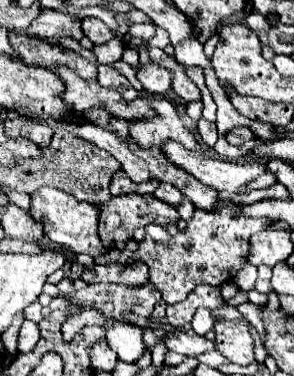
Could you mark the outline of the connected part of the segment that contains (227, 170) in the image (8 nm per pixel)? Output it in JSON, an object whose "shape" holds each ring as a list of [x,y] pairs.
{"shape":[[[165,142],[161,150],[167,154],[171,162],[175,162],[179,168],[187,170],[191,176],[195,176],[205,186],[215,188],[217,192],[227,190],[233,194],[243,194],[247,186],[259,176],[265,174],[267,168],[257,162],[237,164],[237,162],[225,162],[215,160],[205,154],[197,154],[191,150],[185,150],[179,146],[179,142]]]}

